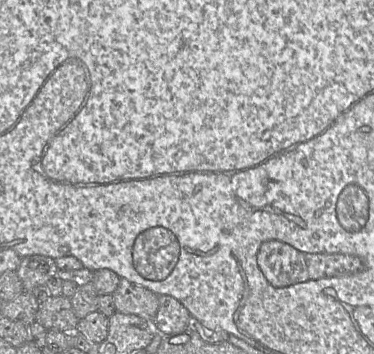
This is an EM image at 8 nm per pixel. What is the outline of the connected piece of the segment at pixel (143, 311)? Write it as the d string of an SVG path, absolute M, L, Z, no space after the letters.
M121 279L112 295L117 312L154 321L159 305L157 294L126 279Z

